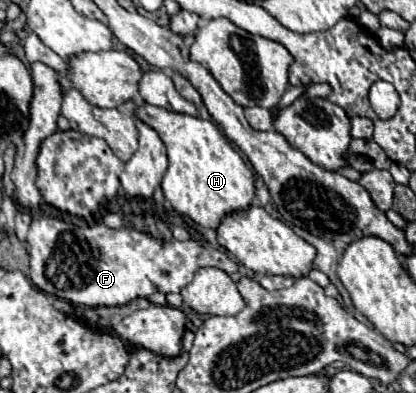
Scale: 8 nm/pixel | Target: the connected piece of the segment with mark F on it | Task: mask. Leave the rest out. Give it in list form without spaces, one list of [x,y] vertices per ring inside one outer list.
[[[39,217],[31,221],[29,235],[29,255],[31,255],[31,281],[45,293],[57,295],[75,305],[99,307],[99,305],[125,305],[137,297],[149,297],[155,291],[161,293],[181,293],[181,289],[193,279],[195,271],[201,267],[217,267],[225,273],[235,273],[237,263],[231,261],[223,251],[203,247],[193,239],[187,241],[163,241],[151,233],[137,231],[133,227],[111,229],[105,223],[95,223],[91,227],[77,227],[55,217]]]

